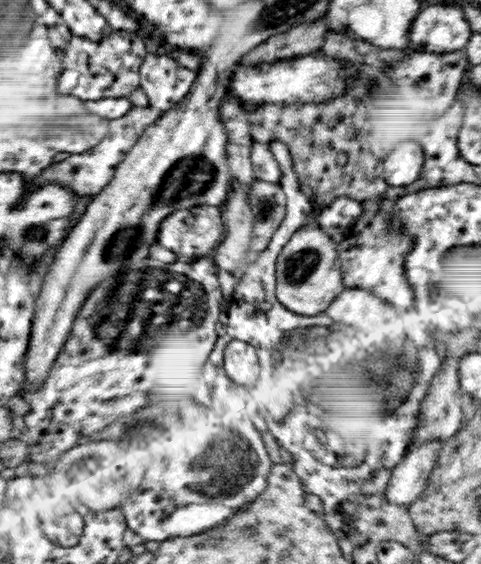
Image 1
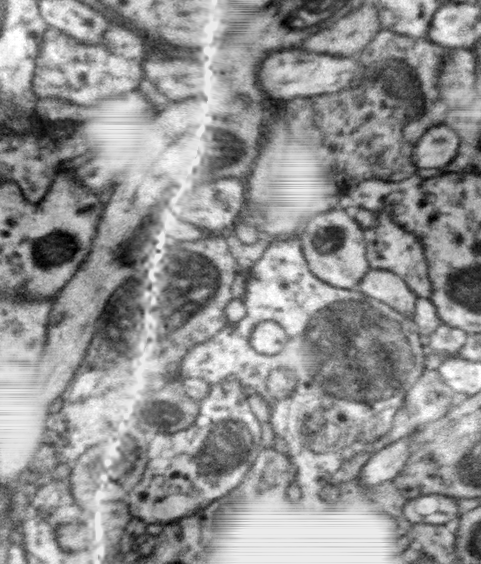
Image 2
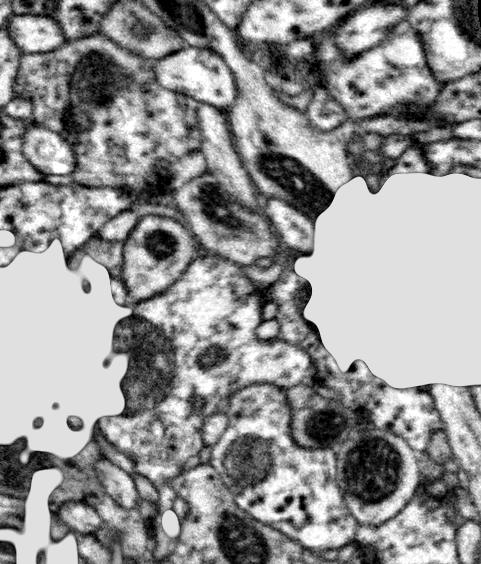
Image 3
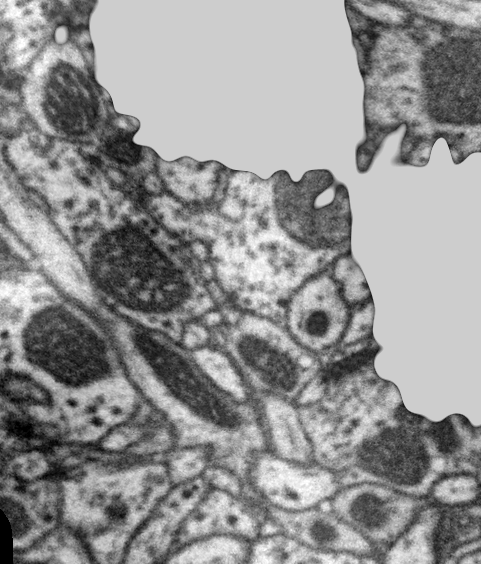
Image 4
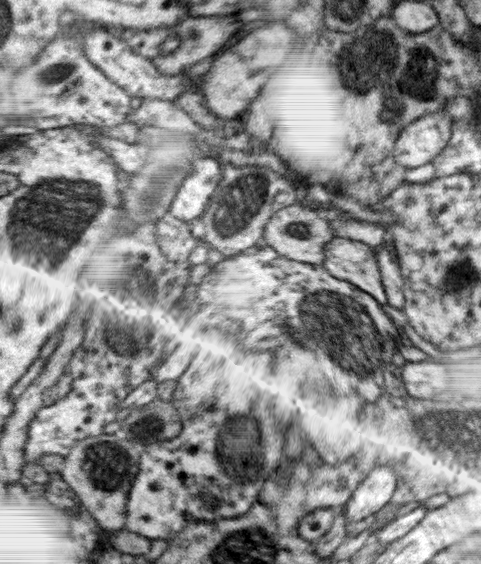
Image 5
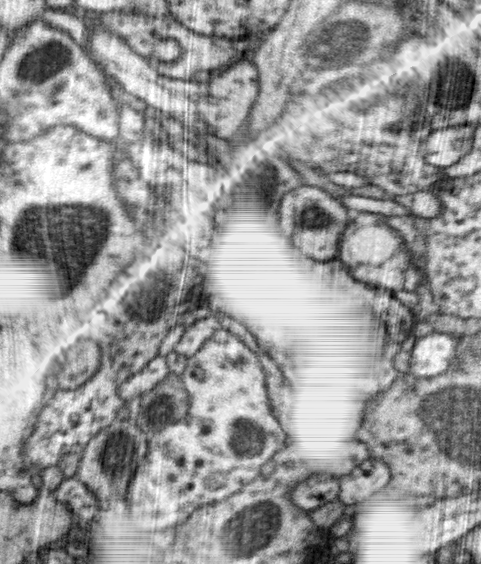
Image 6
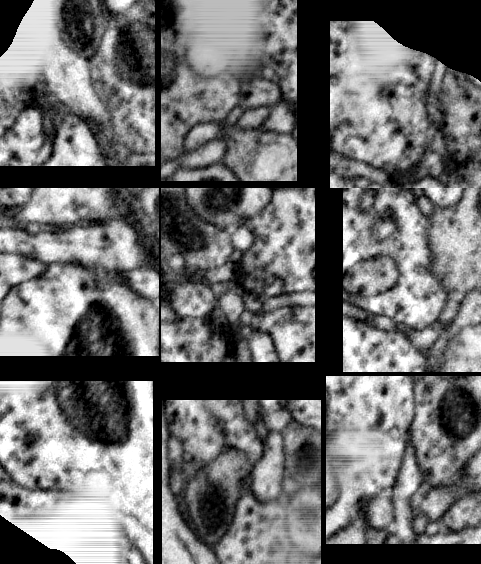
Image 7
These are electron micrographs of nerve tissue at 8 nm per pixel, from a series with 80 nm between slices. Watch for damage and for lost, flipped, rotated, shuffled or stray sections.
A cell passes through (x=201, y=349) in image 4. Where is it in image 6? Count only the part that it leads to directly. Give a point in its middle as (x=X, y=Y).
(x=195, y=187)

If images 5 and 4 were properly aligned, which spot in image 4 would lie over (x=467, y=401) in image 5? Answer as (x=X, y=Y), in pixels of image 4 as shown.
(x=469, y=136)

